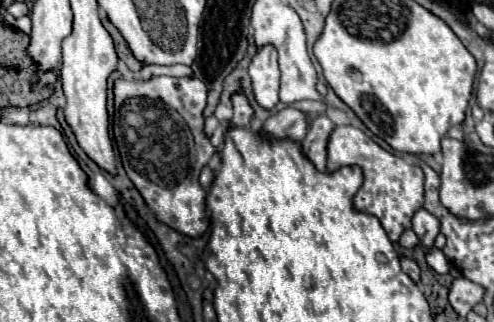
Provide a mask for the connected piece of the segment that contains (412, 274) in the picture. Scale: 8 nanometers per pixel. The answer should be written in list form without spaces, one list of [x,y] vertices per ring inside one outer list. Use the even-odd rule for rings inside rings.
[[[399,256],[399,260],[401,260],[403,272],[405,272],[413,282],[419,282],[419,266],[417,266],[417,262],[415,262],[413,258],[409,258],[409,256]]]

